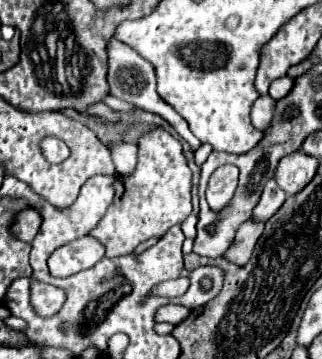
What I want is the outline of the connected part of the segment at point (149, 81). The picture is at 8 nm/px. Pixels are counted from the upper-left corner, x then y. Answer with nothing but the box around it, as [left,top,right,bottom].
[106,39,200,149]

